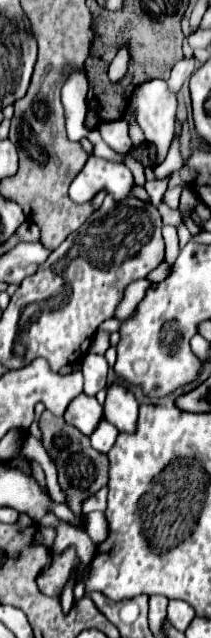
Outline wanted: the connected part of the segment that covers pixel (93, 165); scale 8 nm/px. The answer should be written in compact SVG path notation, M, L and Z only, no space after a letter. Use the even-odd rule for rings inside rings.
M89 157L81 173L71 183L69 195L75 203L85 203L105 189L109 195L114 195L117 201L121 201L129 195L134 185L132 173L125 165Z

